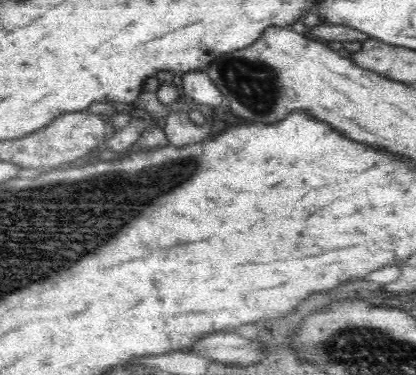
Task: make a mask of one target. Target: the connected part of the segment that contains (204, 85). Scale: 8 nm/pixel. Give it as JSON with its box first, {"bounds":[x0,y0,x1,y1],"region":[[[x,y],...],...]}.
{"bounds":[179,70,223,108],"region":[[[204,70],[188,72],[179,85],[179,93],[187,96],[196,104],[216,108],[223,102],[223,94],[213,84],[211,78]]]}

